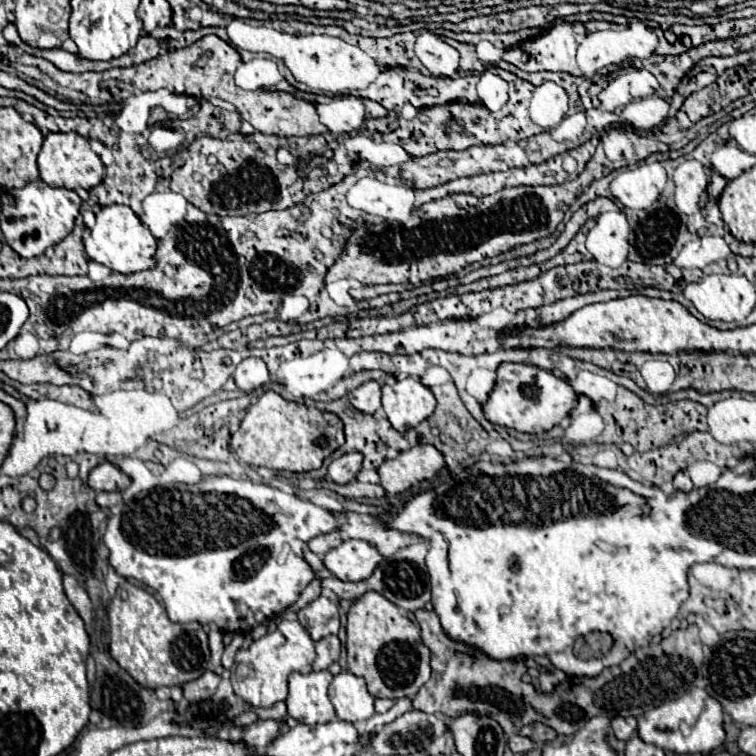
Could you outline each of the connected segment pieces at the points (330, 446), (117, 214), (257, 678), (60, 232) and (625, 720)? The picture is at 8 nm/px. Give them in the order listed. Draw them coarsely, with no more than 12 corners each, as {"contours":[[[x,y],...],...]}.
{"contours":[[[265,391],[229,447],[305,473],[345,443],[337,415]],[[127,205],[103,207],[85,253],[111,271],[155,267],[157,239]],[[295,617],[239,649],[237,697],[251,707],[287,699],[287,677],[309,673],[313,639]],[[41,179],[3,191],[1,229],[39,257],[75,225],[81,199]],[[617,717],[611,729],[617,739],[637,733],[635,717]]]}

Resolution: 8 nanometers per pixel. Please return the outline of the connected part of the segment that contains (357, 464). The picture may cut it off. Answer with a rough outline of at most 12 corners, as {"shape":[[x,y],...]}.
{"shape":[[343,455],[329,465],[329,477],[345,485],[361,469],[361,455]]}

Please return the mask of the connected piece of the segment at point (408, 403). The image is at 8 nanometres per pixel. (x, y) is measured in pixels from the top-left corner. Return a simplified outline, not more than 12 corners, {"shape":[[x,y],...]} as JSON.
{"shape":[[409,377],[383,385],[389,423],[405,433],[431,417],[435,397]]}

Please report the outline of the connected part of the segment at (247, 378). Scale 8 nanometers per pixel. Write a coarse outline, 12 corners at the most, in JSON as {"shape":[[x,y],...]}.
{"shape":[[249,357],[237,365],[233,379],[241,391],[269,383],[261,359]]}

